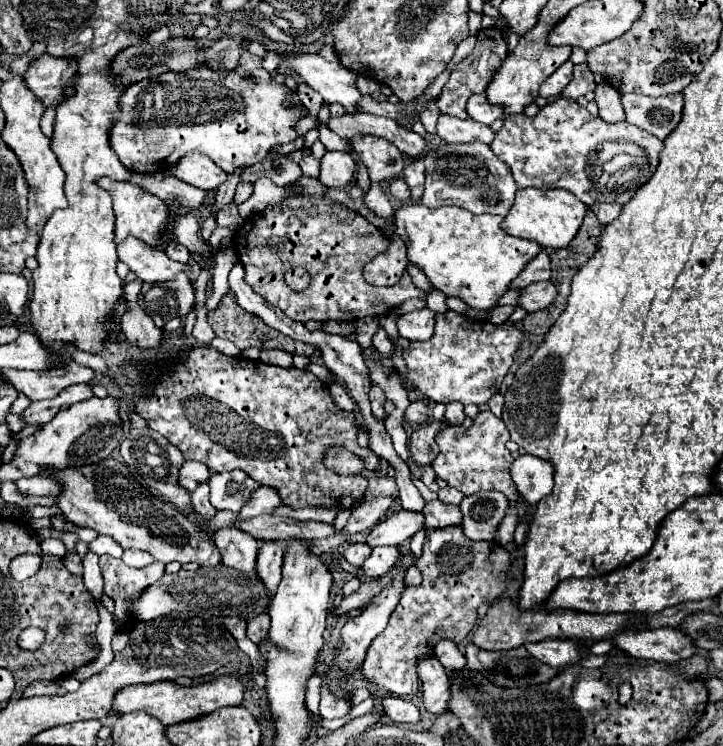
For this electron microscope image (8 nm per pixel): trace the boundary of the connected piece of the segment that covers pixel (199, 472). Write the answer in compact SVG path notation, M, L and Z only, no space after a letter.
M183 462L179 468L179 486L191 492L195 486L199 486L199 482L207 482L209 476L211 472L201 462Z

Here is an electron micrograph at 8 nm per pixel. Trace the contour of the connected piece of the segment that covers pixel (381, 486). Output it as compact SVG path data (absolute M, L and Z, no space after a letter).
M369 470L367 478L369 478L369 486L367 486L367 494L365 494L367 502L371 502L377 496L391 496L393 500L399 498L399 488L395 484L395 478L383 476L375 470Z

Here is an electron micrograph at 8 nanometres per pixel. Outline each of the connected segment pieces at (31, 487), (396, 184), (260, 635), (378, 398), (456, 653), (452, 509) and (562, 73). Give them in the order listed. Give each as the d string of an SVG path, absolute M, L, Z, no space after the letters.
M45 474L35 476L35 478L17 480L17 488L33 496L59 496L61 494L61 484L55 478L47 478Z
M401 178L391 180L391 184L389 184L389 192L391 192L395 198L399 198L401 202L405 202L405 200L409 200L409 198L411 198L409 186L407 186L407 184L405 184L405 180L401 180Z
M265 614L259 618L253 618L247 624L247 636L255 644L261 644L267 638L267 632L269 632L269 616L265 616Z
M373 384L373 386L371 386L369 400L371 400L371 412L373 412L373 416L375 416L375 418L379 418L379 420L385 420L385 410L383 410L385 394L383 394L383 390L381 390L377 384Z
M441 640L441 642L437 642L435 656L443 664L443 668L447 668L447 670L461 670L467 664L463 652L457 648L457 644L453 640Z
M429 500L423 506L425 528L443 528L459 524L459 506L449 506L439 500Z
M567 60L565 64L561 64L541 86L539 94L543 98L551 98L551 96L557 96L561 94L561 90L567 86L567 82L571 80L571 70L573 70L573 62Z

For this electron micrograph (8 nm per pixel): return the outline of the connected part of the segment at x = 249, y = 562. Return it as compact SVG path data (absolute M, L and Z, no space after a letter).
M223 528L213 534L213 542L223 556L223 566L251 572L255 568L259 544L249 534L235 528Z

